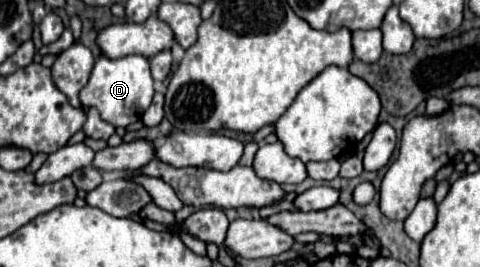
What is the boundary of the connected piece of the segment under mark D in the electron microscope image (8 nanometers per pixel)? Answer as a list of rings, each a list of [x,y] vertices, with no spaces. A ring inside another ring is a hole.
[[[105,55],[95,59],[91,79],[81,89],[79,99],[85,107],[95,107],[107,123],[113,127],[127,127],[141,119],[153,101],[153,77],[149,71],[149,59],[143,55],[127,55],[121,59],[109,59]]]

